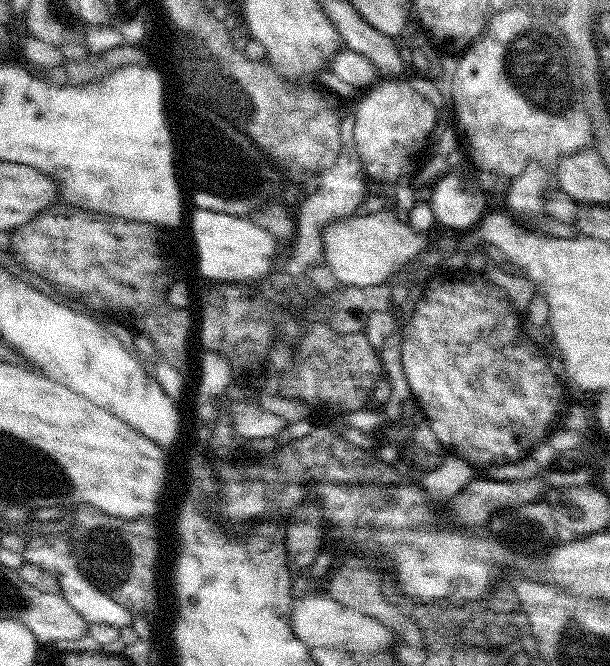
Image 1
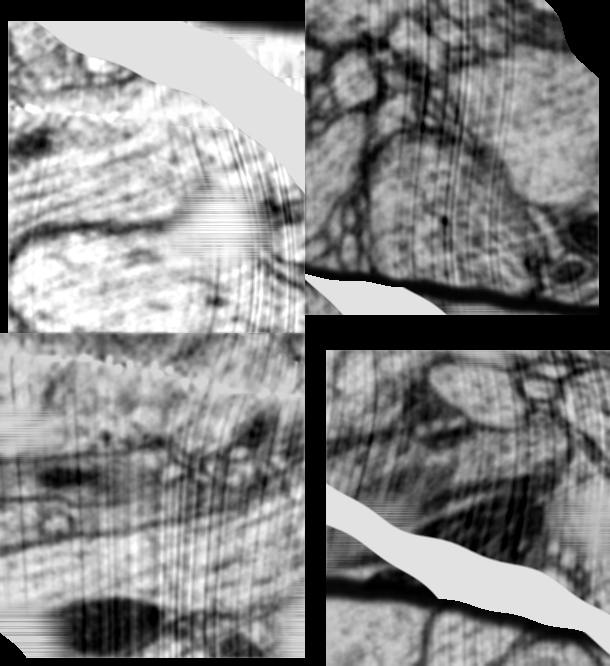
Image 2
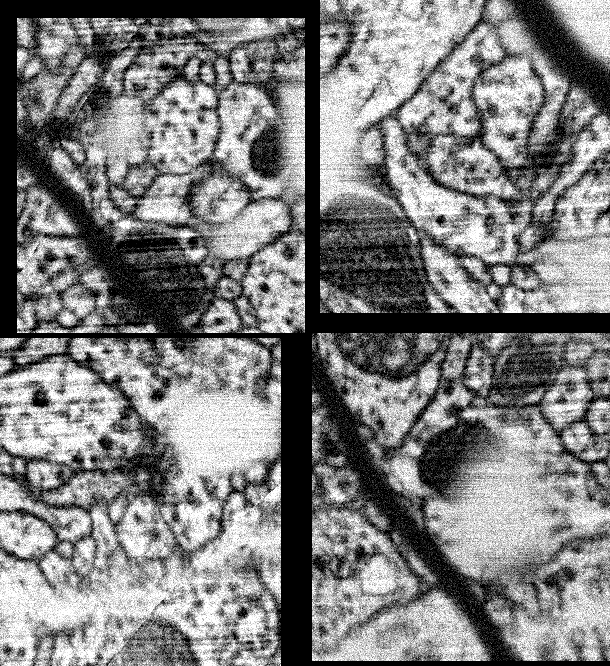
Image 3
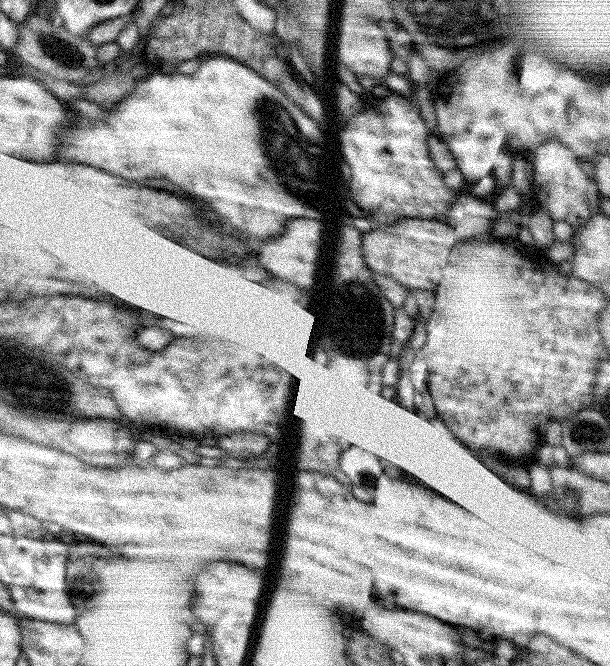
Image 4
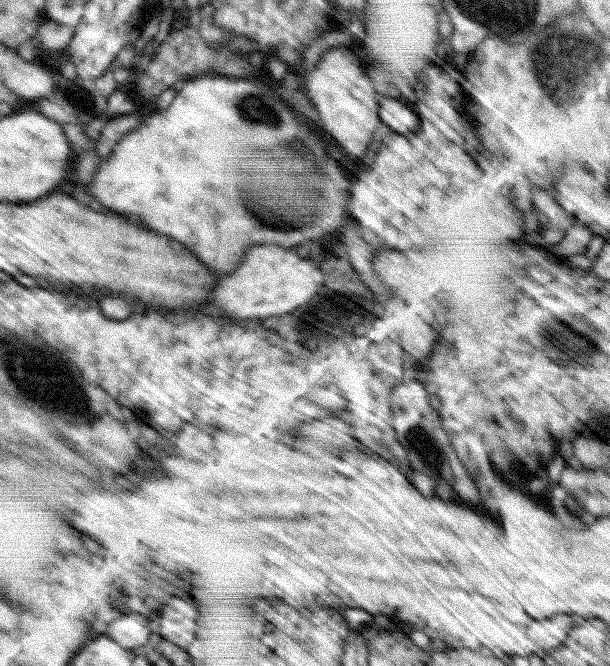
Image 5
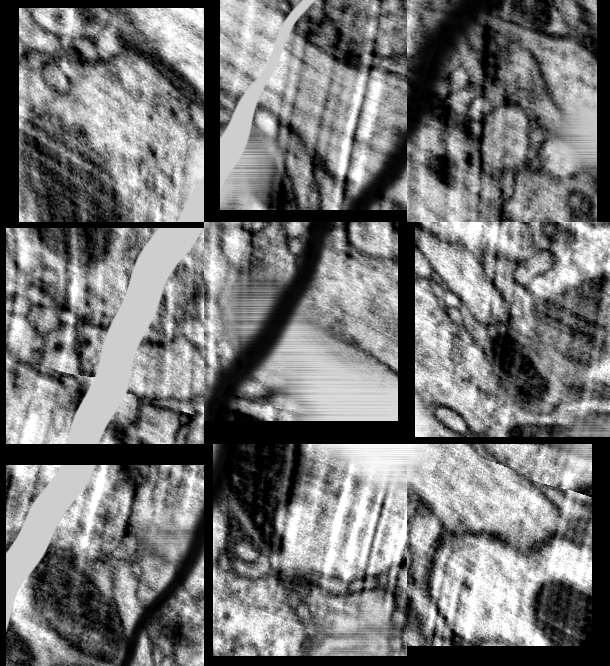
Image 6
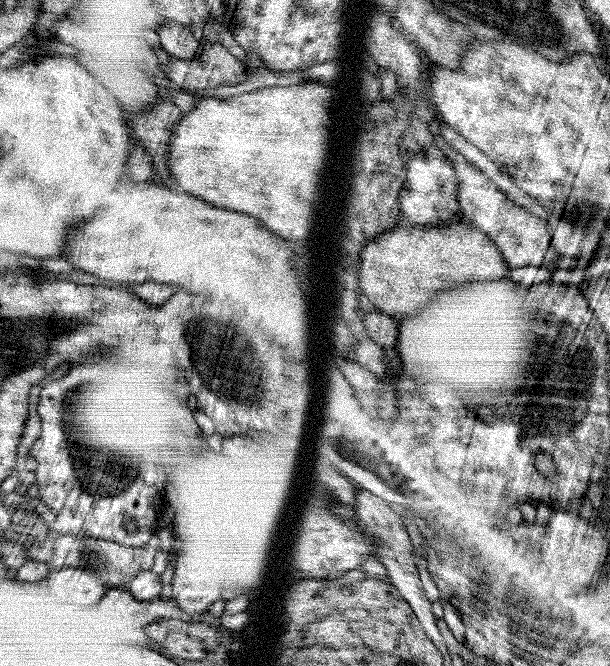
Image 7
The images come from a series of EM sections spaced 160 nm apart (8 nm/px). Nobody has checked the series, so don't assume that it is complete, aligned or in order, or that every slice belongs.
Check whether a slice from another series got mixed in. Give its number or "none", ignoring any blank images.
3

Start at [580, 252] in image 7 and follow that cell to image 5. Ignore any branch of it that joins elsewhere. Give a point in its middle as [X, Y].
[585, 201]

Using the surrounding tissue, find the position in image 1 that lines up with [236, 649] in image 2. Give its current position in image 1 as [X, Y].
[112, 549]

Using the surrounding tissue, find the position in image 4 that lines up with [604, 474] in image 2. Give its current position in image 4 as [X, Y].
[351, 192]

